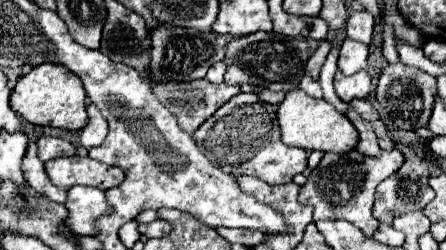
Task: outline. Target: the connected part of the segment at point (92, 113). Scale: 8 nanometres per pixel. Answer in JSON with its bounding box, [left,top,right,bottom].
[80,104,108,150]

